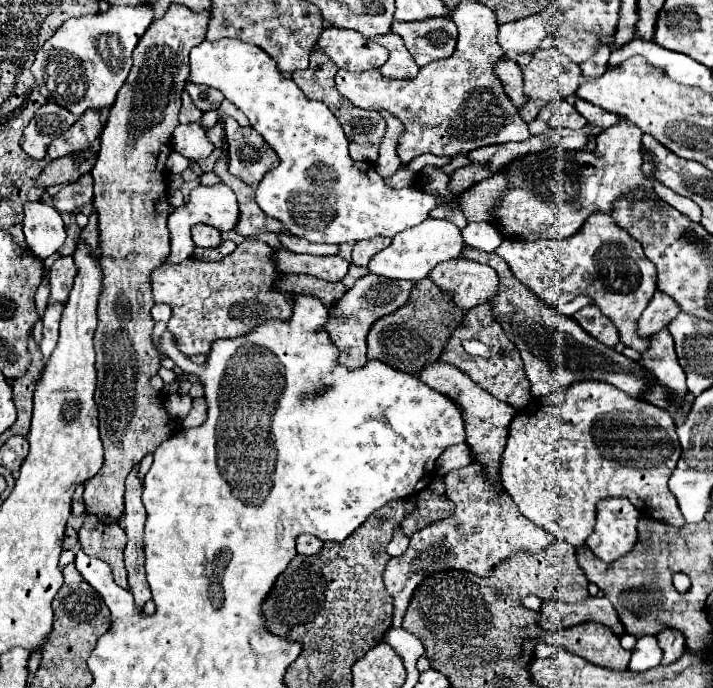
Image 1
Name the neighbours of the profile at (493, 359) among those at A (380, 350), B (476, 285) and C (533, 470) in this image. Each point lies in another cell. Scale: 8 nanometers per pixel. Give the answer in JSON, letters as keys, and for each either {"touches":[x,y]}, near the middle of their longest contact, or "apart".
{"A":{"touches":[452,335]},"B":{"touches":[477,305]},"C":{"touches":[524,406]}}

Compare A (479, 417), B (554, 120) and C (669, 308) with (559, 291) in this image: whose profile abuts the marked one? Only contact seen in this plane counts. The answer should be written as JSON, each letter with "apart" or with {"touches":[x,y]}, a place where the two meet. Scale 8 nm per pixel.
{"A":"apart","B":"apart","C":{"touches":[641,315]}}

